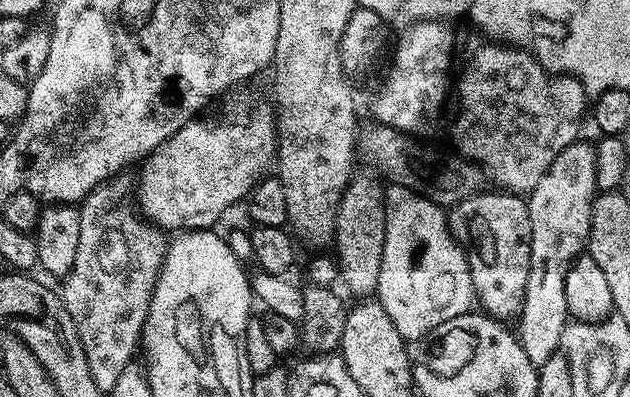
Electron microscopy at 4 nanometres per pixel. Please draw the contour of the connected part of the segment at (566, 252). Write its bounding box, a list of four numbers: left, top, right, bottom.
[516,142,595,368]

